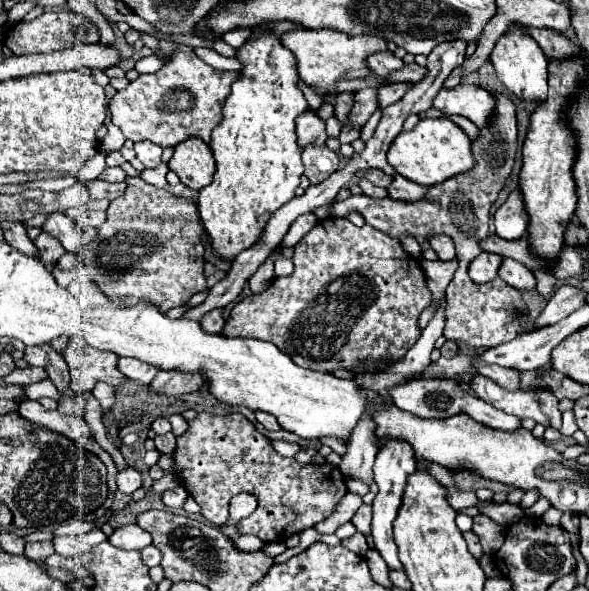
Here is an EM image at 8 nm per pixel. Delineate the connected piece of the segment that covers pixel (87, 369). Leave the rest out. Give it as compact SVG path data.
M72 337L64 359L68 355L68 365L72 371L72 389L78 393L92 391L96 381L104 381L112 387L118 387L126 381L126 377L116 369L116 353L100 351L90 345L82 337Z

